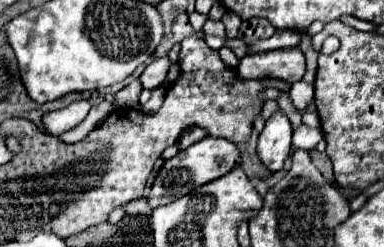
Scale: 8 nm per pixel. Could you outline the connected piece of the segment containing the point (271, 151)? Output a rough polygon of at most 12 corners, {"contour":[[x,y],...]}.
{"contour":[[276,111],[258,137],[258,157],[280,171],[290,155],[292,125]]}

